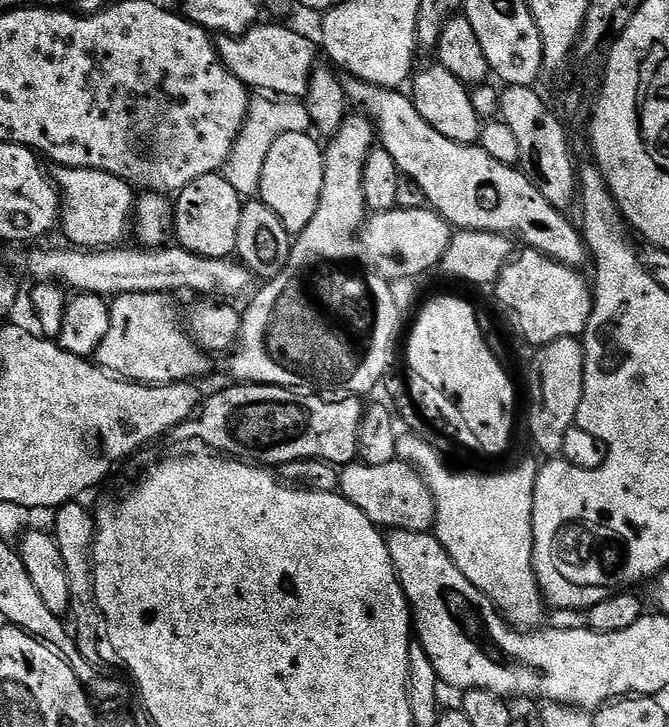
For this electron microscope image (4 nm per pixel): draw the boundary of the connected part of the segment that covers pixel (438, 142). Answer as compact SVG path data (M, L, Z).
M353 78L343 83L349 105L372 121L379 147L388 151L403 175L422 186L425 201L453 229L486 230L520 239L524 246L567 268L579 269L580 264L589 263L590 253L581 229L577 225L575 228L561 209L550 206L519 167L490 158L479 146L459 144L438 134L418 114L415 99L403 96L403 91Z

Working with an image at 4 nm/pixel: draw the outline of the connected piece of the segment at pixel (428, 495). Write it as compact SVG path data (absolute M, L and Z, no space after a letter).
M394 459L385 465L353 462L343 465L340 473L340 495L345 496L370 522L384 530L397 528L411 532L432 532L436 523L436 503L430 486L419 468Z

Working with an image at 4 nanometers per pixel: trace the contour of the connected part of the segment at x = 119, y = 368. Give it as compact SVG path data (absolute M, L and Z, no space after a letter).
M135 292L122 294L111 301L110 330L102 338L94 357L106 372L117 378L134 380L138 384L175 384L178 380L195 381L195 376L204 376L208 372L209 353L193 342L183 327L176 328L176 304L167 292Z

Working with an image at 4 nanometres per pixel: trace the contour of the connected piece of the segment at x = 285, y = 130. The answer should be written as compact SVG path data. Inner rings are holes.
M260 94L257 97L257 100L256 97L249 99L244 125L222 169L222 175L228 179L230 186L234 186L234 190L238 190L241 198L252 198L259 193L266 154L270 154L270 146L274 146L282 134L308 132L313 127L307 106L299 99L277 98L271 94Z

